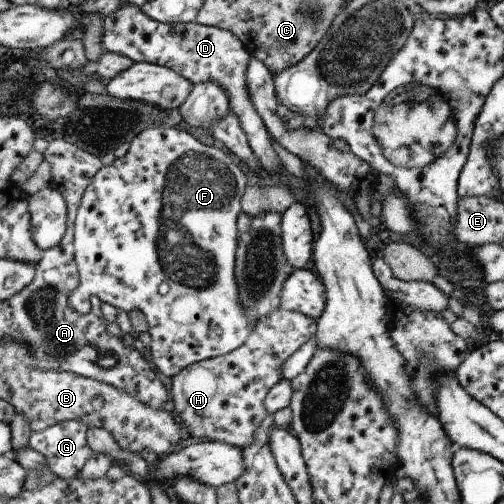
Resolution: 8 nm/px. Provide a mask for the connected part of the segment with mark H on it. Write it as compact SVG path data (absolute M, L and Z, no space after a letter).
M283 309L269 312L267 316L259 318L255 332L238 350L208 359L191 367L185 368L170 380L169 388L174 406L181 418L184 429L189 435L205 438L208 441L225 442L237 448L245 449L245 446L253 444L255 430L263 424L263 420L271 414L265 408L265 400L269 392L283 379L283 364L295 354L295 350L314 337L316 331L316 321L308 318L299 312L287 311Z

